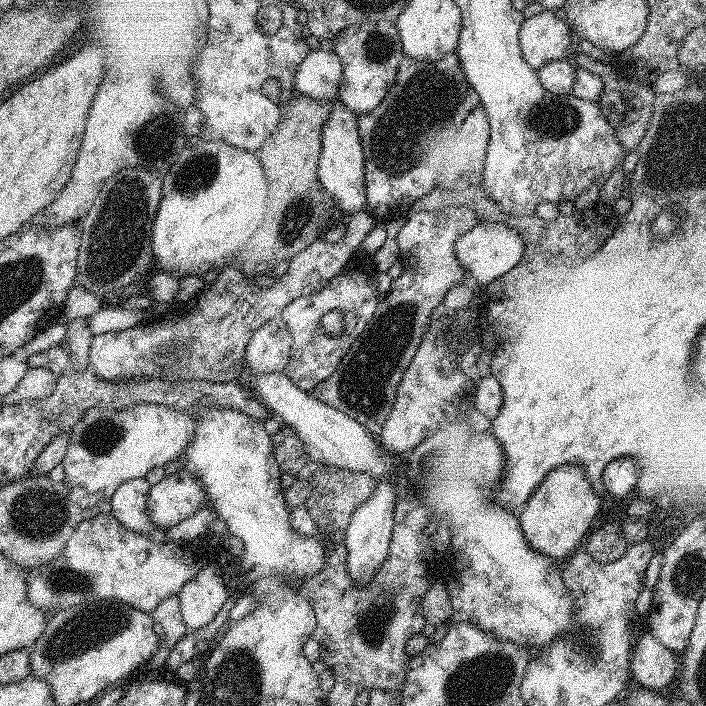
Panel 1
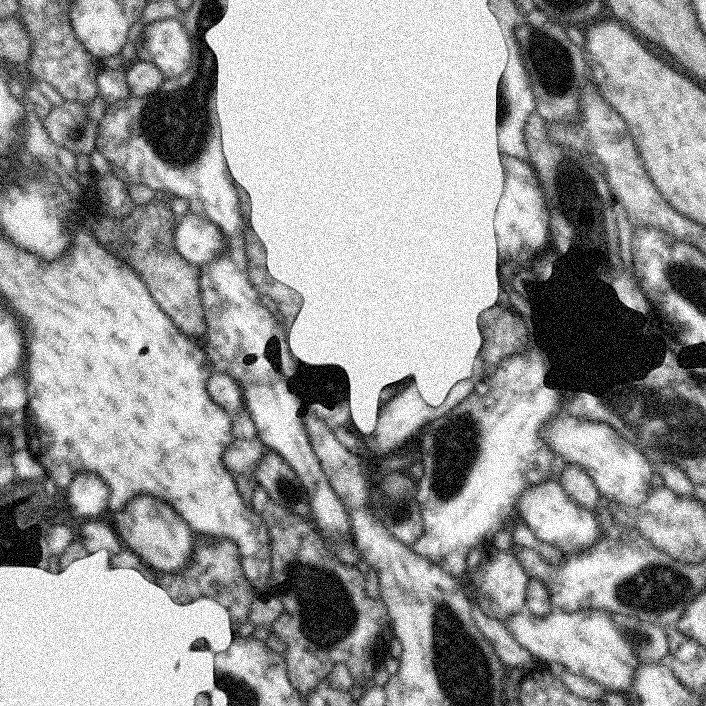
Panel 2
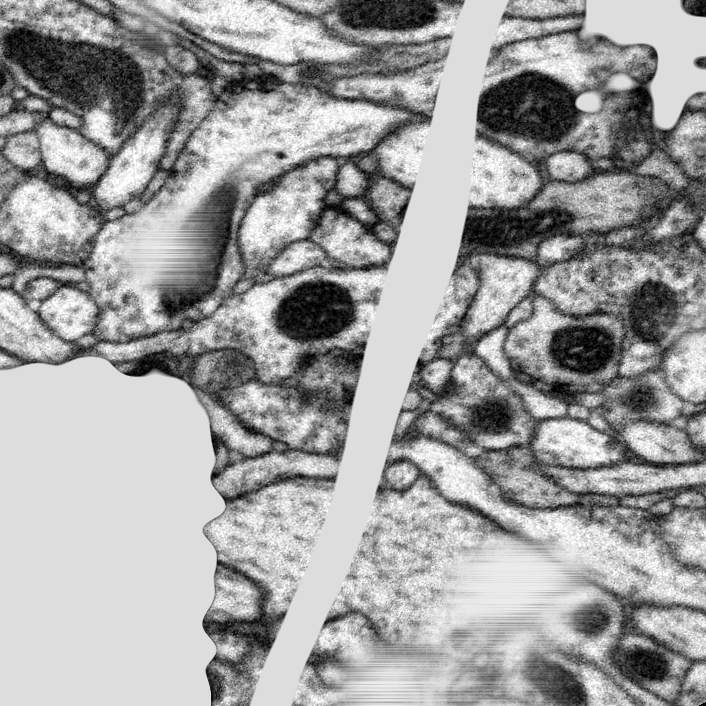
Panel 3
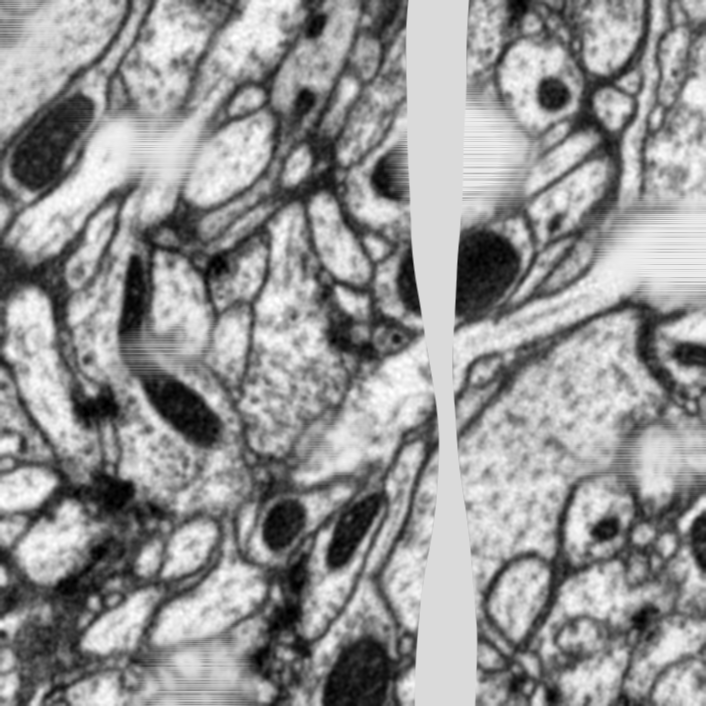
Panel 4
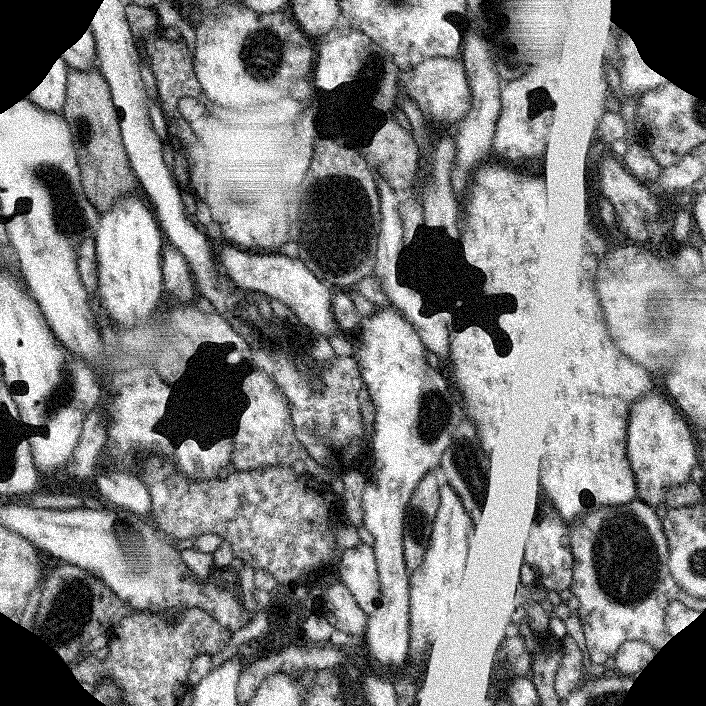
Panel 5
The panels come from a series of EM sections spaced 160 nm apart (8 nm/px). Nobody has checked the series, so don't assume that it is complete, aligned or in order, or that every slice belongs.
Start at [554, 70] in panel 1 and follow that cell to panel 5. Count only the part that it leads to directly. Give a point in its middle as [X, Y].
[316, 7]

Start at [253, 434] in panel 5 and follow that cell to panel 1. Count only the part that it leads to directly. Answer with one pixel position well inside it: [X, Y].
[269, 351]

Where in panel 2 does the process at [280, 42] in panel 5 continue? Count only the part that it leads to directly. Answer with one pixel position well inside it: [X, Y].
[165, 43]

